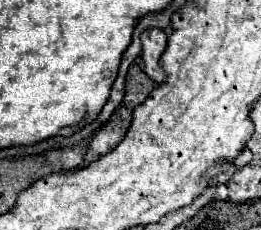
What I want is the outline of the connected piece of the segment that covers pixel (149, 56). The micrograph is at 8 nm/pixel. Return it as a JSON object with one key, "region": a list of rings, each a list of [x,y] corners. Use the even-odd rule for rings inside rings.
{"region":[[[148,30],[144,32],[142,36],[142,44],[144,44],[144,50],[142,50],[142,62],[144,62],[144,72],[156,82],[156,84],[164,84],[166,80],[166,74],[160,66],[160,56],[164,54],[166,50],[166,44],[168,44],[168,38],[162,30]]]}

